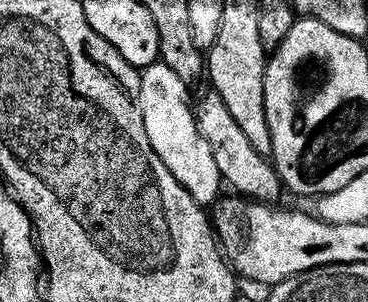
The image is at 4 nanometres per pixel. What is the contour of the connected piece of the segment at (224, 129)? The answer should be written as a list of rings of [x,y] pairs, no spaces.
[[[211,87],[206,88],[206,93],[198,99],[197,105],[195,101],[195,116],[199,131],[211,147],[211,155],[215,155],[215,167],[219,167],[222,178],[228,184],[230,181],[238,189],[234,189],[238,194],[254,202],[276,202],[276,197],[283,193],[283,186],[277,170],[273,168],[272,160],[251,147],[247,135],[243,135],[239,123],[231,119],[231,111],[227,111],[223,99],[219,99],[219,95]]]

